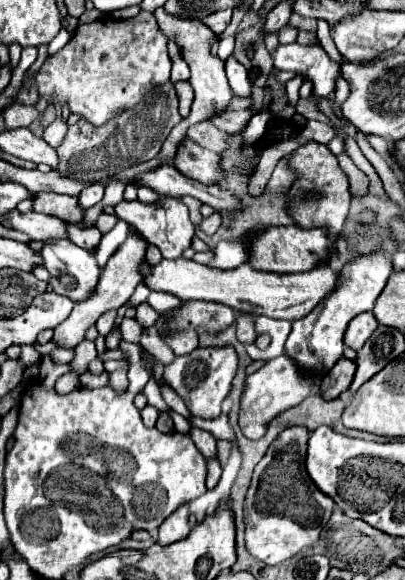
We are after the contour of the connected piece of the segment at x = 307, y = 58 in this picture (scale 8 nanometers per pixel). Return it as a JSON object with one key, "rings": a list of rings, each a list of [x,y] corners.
{"rings":[[[288,44],[278,46],[274,54],[274,66],[278,70],[294,70],[304,72],[314,82],[314,94],[316,96],[330,96],[336,92],[336,80],[340,78],[340,62],[334,62],[322,46],[300,46],[300,44]]]}

